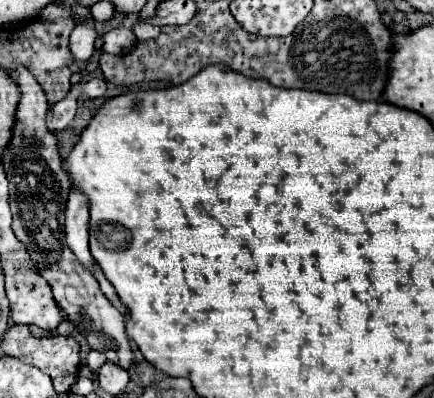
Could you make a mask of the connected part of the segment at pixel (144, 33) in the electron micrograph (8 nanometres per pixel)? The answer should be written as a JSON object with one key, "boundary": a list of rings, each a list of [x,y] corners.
{"boundary":[[[136,23],[134,35],[138,37],[138,41],[148,41],[148,39],[154,39],[156,35],[160,35],[160,27],[152,25],[152,23]]]}

